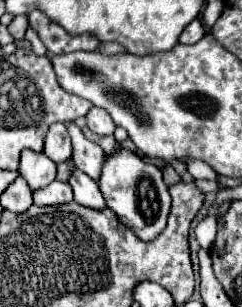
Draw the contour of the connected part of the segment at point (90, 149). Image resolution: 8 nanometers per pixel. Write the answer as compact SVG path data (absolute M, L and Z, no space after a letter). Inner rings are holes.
M69 122L67 128L71 134L71 142L73 142L73 156L71 158L77 166L77 170L85 172L89 178L93 178L97 182L97 178L101 176L101 166L105 164L107 154L101 150L101 146L87 140L73 122Z

